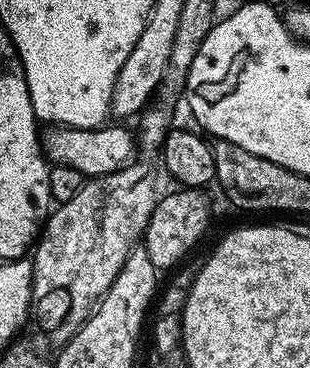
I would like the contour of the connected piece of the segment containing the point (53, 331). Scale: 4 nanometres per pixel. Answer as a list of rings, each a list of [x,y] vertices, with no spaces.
[[[129,163],[110,175],[85,180],[82,191],[78,191],[74,199],[59,202],[51,210],[35,242],[34,252],[30,257],[32,263],[30,317],[33,322],[36,320],[36,325],[44,332],[45,339],[53,341],[56,347],[64,346],[75,337],[92,310],[100,304],[106,291],[110,291],[114,279],[118,279],[122,271],[122,263],[126,263],[130,251],[137,248],[148,227],[148,220],[152,208],[156,206],[158,193],[152,190],[152,181],[148,178],[152,173],[151,167],[136,164]]]

